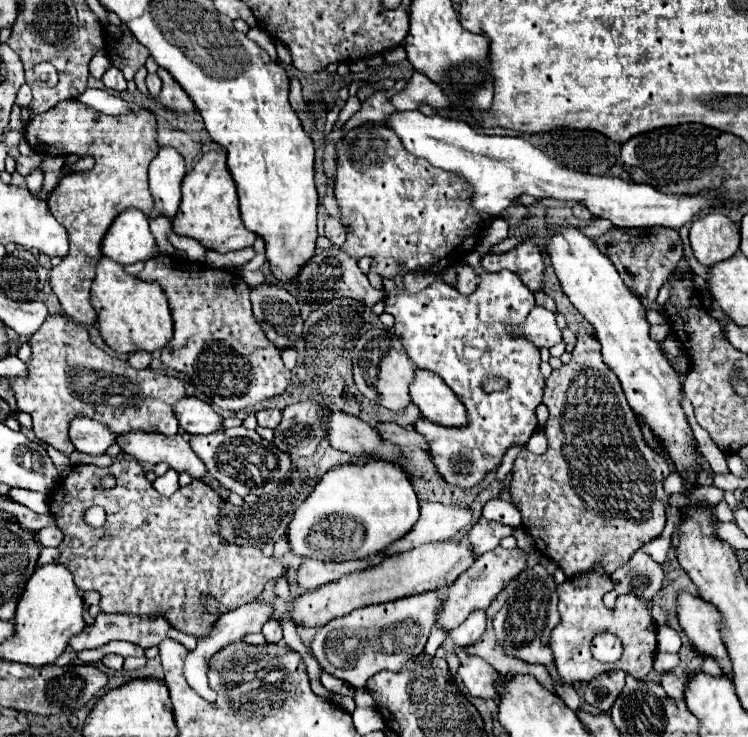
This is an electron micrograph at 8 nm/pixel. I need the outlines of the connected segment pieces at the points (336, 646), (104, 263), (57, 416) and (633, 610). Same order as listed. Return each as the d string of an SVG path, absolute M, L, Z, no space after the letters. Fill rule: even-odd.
M426 592L422 596L408 596L386 604L358 608L348 616L318 628L310 642L310 650L326 674L348 682L356 690L366 688L366 682L374 674L382 670L400 672L408 660L424 650L440 598L442 592Z
M102 258L96 266L96 278L92 282L92 304L98 312L96 326L106 344L120 354L132 354L136 350L162 350L172 340L172 314L166 302L164 290L154 284L130 276L124 266Z
M56 314L56 316L46 318L46 324L42 324L42 328L34 334L32 358L26 364L28 364L30 376L18 378L18 380L10 378L12 390L18 400L18 408L32 416L32 422L34 422L32 430L34 430L36 438L40 442L46 442L48 446L64 452L66 456L70 456L75 450L68 438L68 426L78 416L86 416L86 418L104 422L118 436L134 432L134 430L156 432L156 434L164 434L164 436L174 436L178 432L178 418L174 414L174 404L178 400L186 398L184 384L178 378L158 374L150 368L136 370L136 368L128 366L124 360L108 356L102 348L98 348L96 344L90 342L86 326L76 324L76 322L68 320L66 316Z
M594 568L592 572L586 572L582 576L566 578L566 582L558 586L560 624L552 630L550 650L554 654L556 670L566 684L590 682L596 676L610 670L624 670L626 674L644 680L646 674L652 670L652 662L656 654L656 624L650 616L650 602L644 602L634 594L626 594L626 596L618 596L616 606L608 610L602 602L602 596L612 588L614 588L612 580L602 572L602 568ZM604 630L614 632L624 644L624 654L614 664L598 662L590 652L592 638L596 636L596 632L604 632Z

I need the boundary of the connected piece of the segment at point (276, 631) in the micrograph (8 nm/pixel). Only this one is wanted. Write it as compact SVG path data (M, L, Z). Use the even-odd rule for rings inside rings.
M268 620L268 622L262 626L262 634L264 634L264 638L266 638L268 644L280 644L280 640L282 640L282 628L280 628L280 624L274 622L274 620Z

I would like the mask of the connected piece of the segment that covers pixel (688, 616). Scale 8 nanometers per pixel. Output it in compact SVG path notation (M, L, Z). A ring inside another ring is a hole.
M680 592L678 620L692 648L718 662L724 676L732 676L732 662L722 640L722 614L706 600Z

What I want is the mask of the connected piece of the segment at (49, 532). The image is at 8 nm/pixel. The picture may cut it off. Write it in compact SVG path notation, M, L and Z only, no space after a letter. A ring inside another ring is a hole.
M48 526L48 528L42 528L38 532L38 542L42 546L60 546L62 542L62 532L56 528L56 526Z

